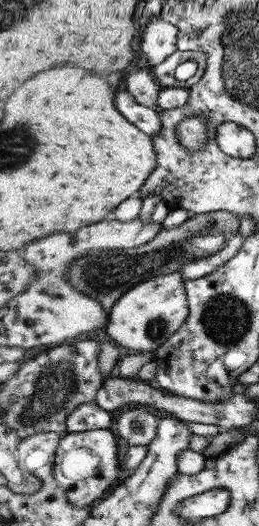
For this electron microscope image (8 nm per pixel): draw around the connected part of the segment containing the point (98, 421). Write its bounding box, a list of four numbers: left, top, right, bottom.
[69,402,114,434]

